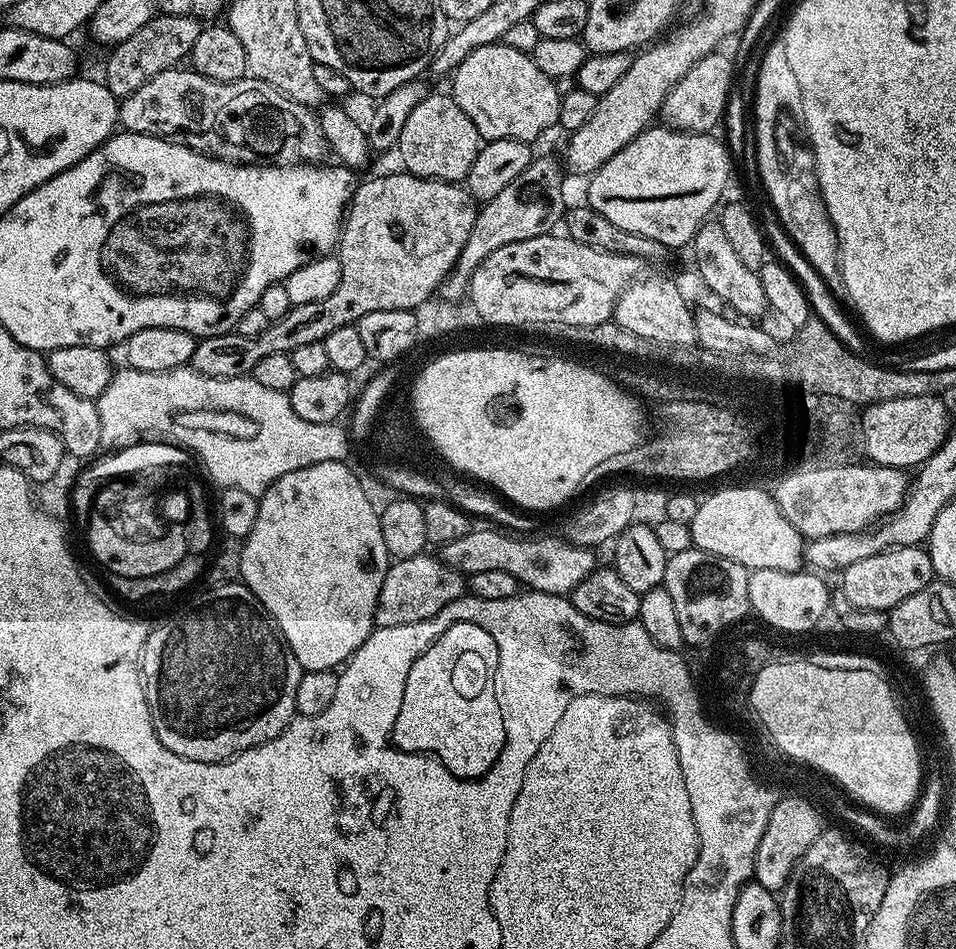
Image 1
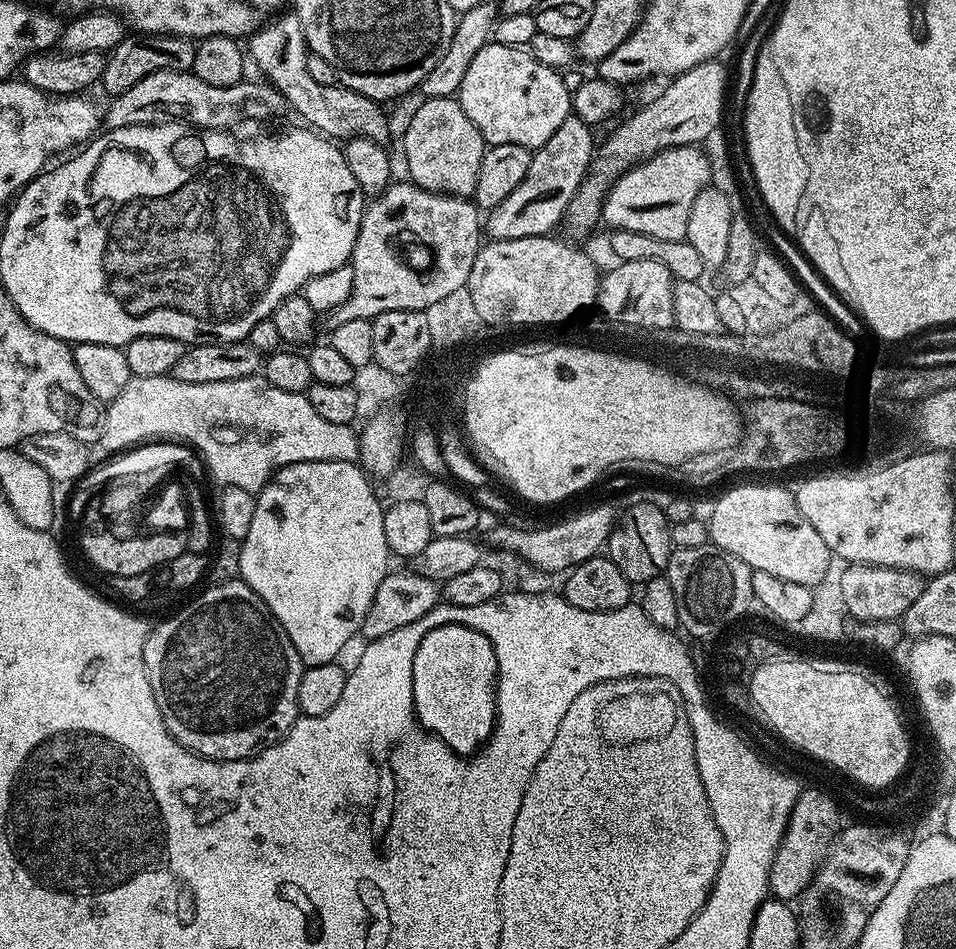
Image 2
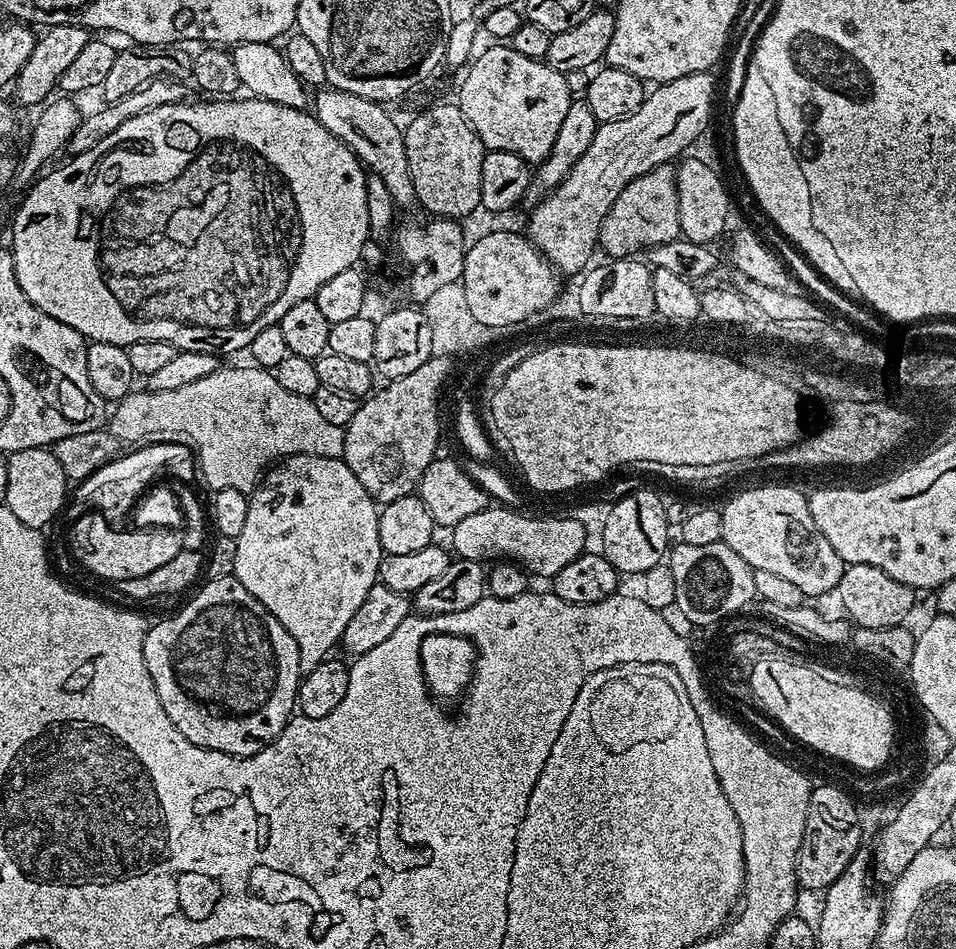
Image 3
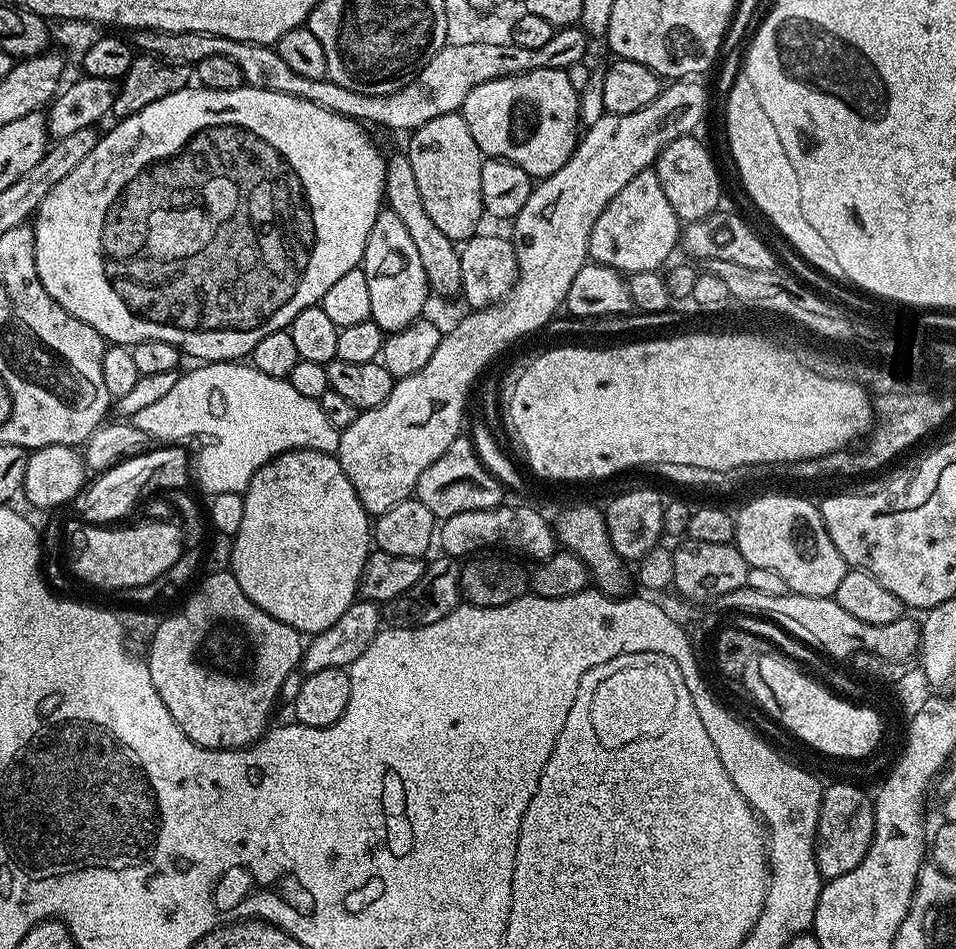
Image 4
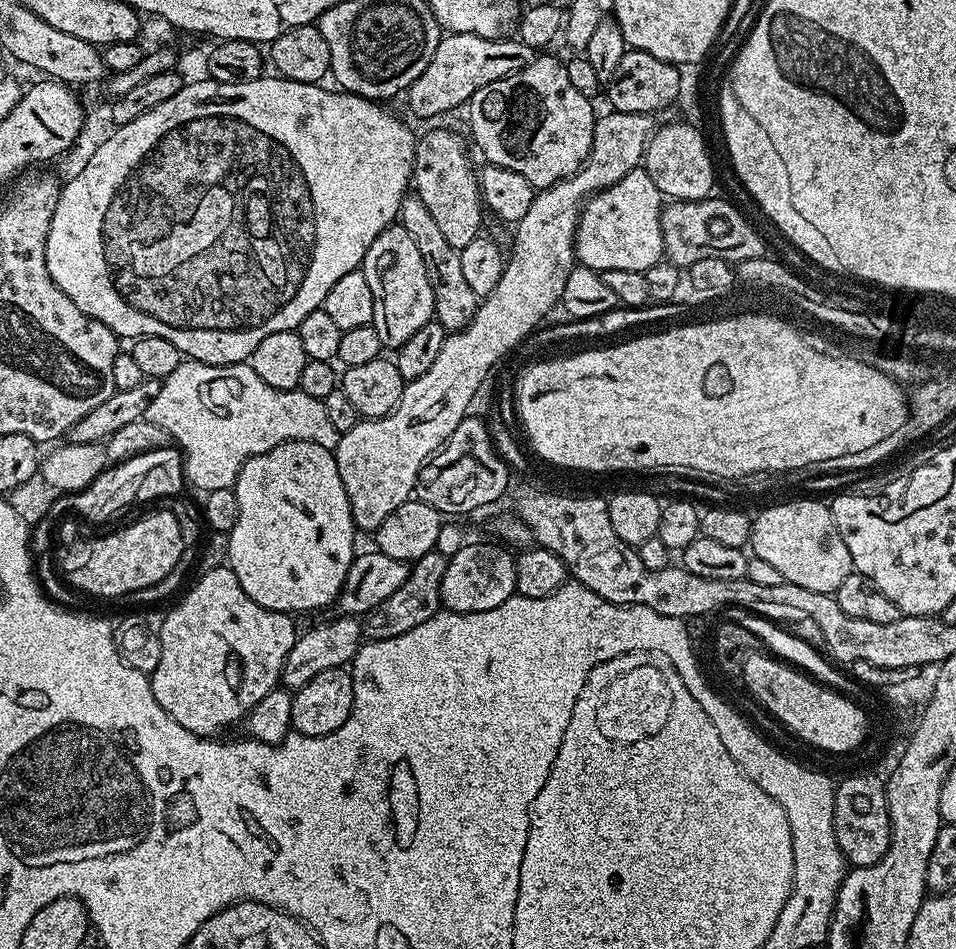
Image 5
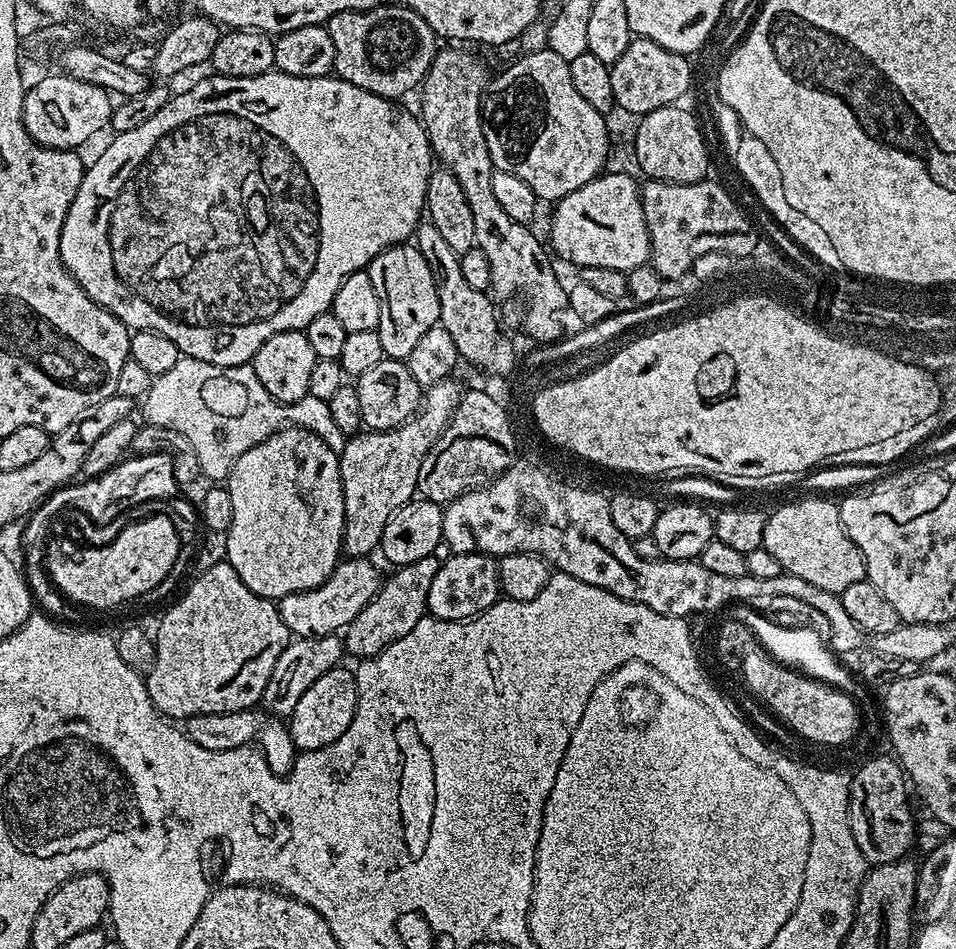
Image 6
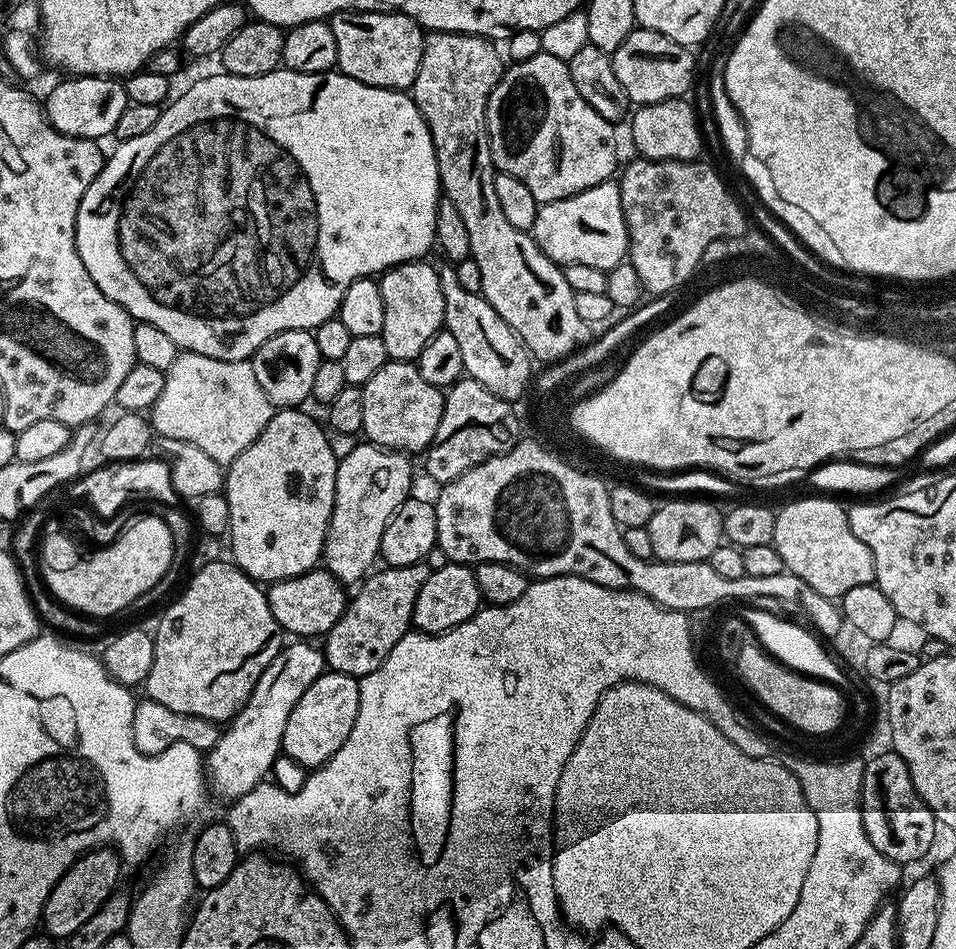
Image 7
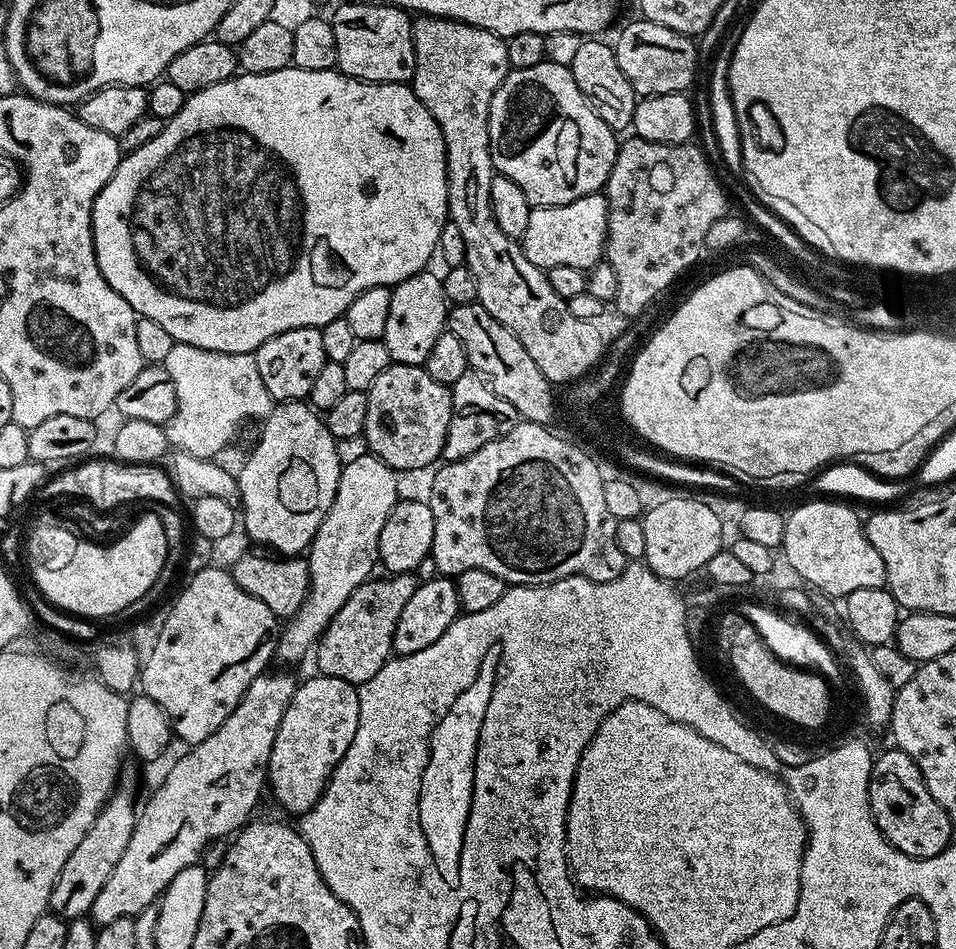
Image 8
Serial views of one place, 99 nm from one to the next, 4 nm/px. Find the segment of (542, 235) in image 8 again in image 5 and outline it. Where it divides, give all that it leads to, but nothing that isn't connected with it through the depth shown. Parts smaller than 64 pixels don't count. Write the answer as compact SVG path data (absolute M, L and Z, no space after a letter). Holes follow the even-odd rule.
M637 166L617 184L588 197L579 209L574 256L585 268L599 274L610 270L638 272L661 263L664 239L660 233L662 197L654 182Z

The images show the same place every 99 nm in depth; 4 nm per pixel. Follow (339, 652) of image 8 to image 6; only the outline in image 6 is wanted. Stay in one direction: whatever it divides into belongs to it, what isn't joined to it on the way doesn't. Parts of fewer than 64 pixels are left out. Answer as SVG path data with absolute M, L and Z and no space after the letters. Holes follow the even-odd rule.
M435 555L426 558L418 558L418 562L401 564L395 569L392 577L381 583L376 591L375 598L358 613L358 618L350 622L342 632L342 648L355 658L367 658L376 656L386 646L390 646L398 638L410 634L414 626L428 612L428 595L430 594L430 582L434 582L434 574L438 574L441 561Z

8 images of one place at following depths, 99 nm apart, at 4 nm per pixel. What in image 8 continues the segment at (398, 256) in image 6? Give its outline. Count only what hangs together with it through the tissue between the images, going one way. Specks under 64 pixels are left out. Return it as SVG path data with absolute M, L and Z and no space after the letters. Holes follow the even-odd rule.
M425 270L406 278L392 288L390 314L386 318L384 345L390 350L393 361L398 364L418 364L423 366L430 358L434 342L446 330L450 305L444 298L444 281L432 270Z

